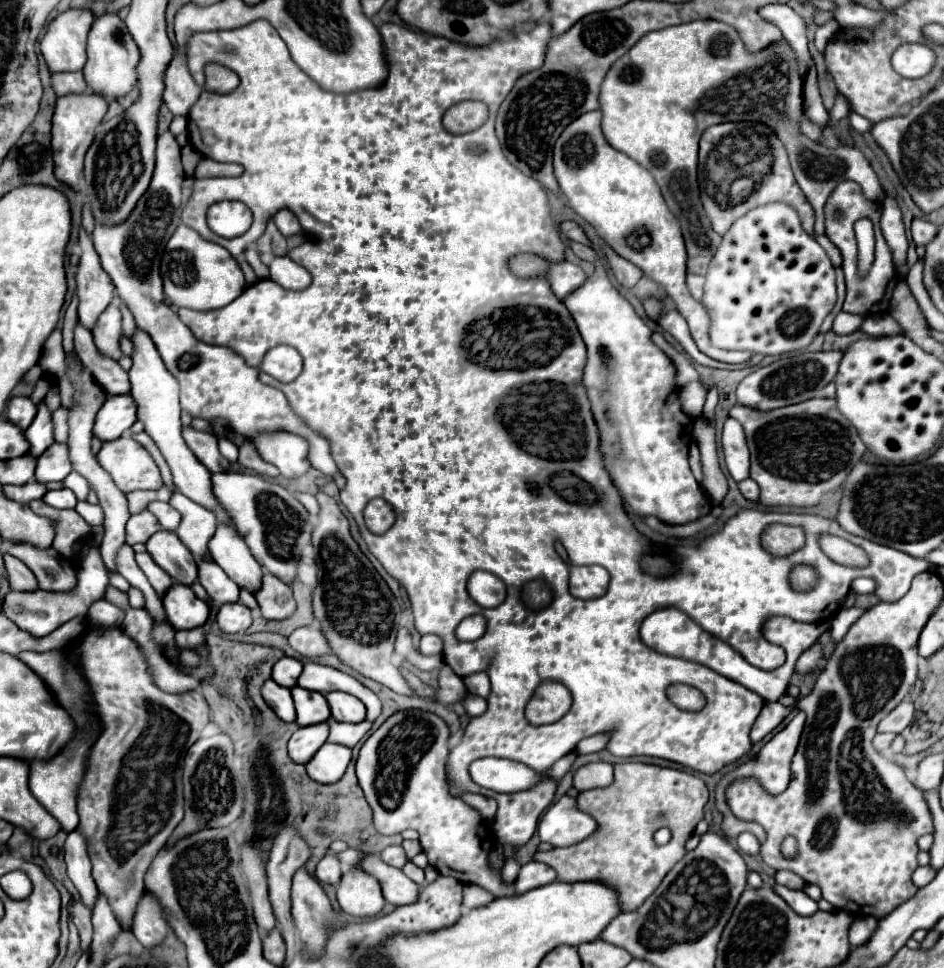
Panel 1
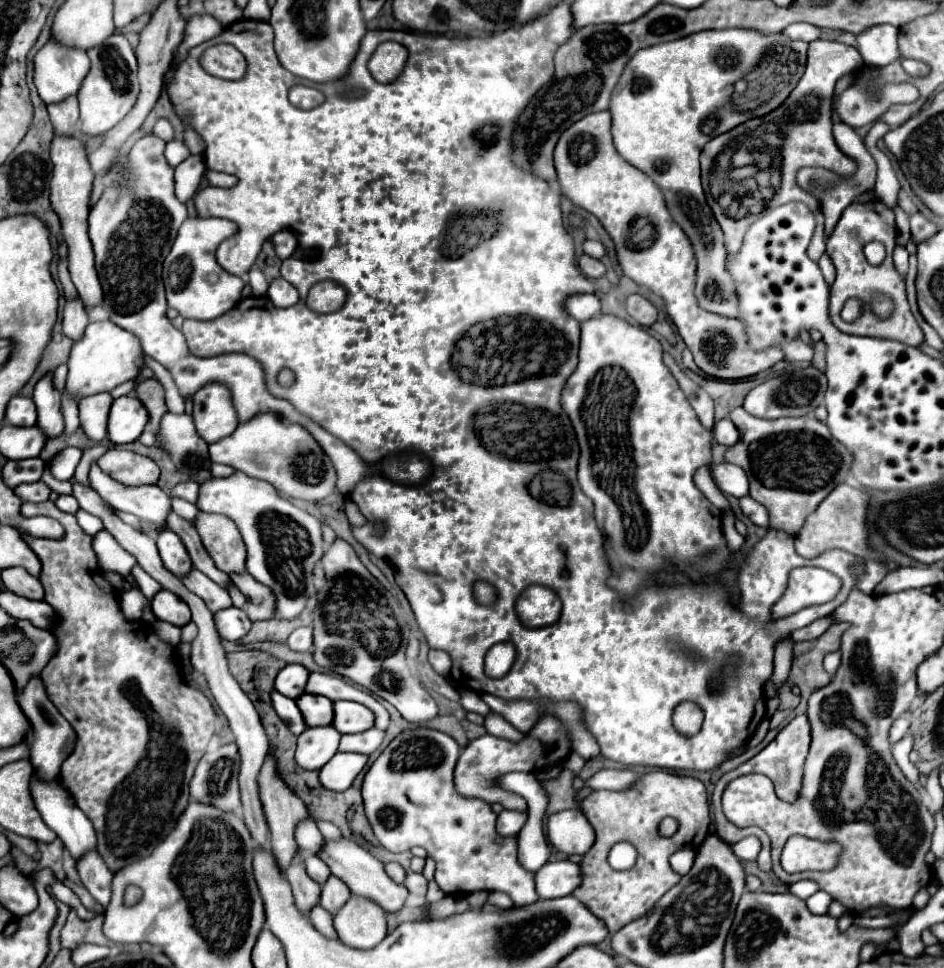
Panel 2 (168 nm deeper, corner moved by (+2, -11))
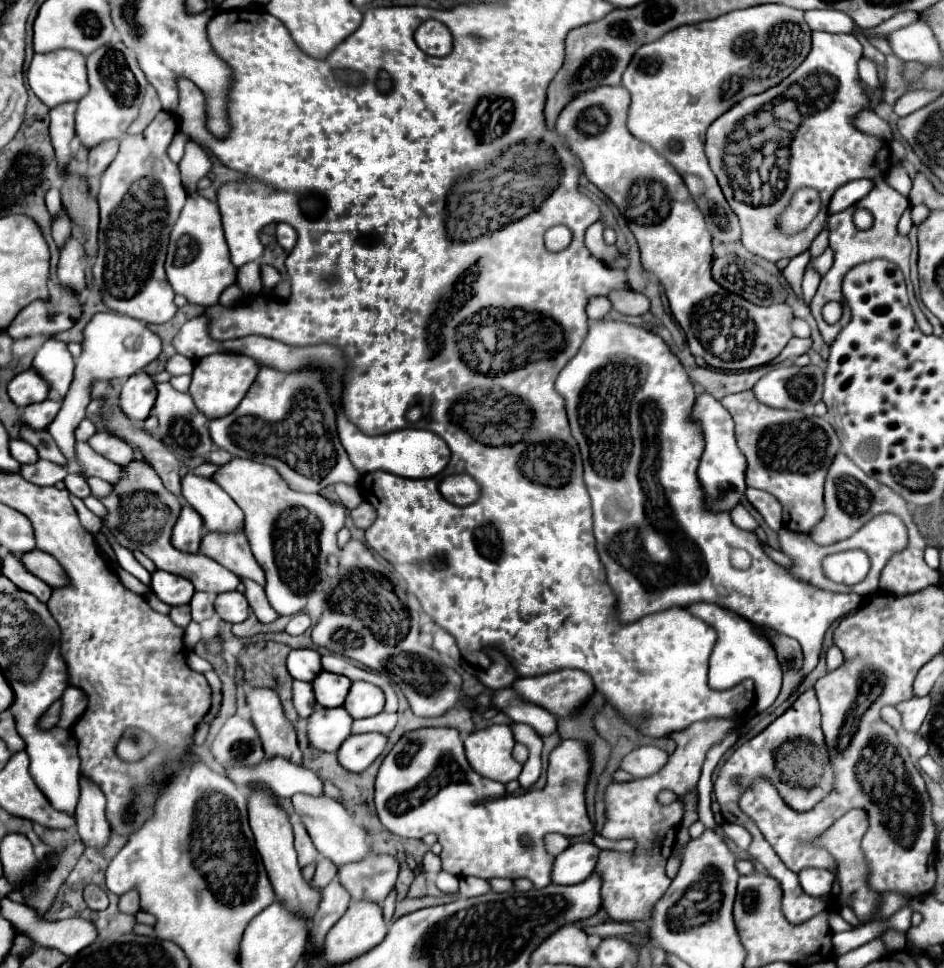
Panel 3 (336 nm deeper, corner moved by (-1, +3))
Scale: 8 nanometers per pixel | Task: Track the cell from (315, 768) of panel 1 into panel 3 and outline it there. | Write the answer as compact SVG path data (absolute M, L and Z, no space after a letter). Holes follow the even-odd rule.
M363 733L349 735L337 751L339 763L349 771L367 769L387 747L387 735L381 733Z

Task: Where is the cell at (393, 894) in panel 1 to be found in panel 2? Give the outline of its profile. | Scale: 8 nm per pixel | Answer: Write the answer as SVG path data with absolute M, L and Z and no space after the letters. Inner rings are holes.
M344 837L340 841L326 841L322 851L318 853L318 857L330 867L332 875L340 877L348 885L348 889L354 895L362 895L362 897L372 899L386 913L396 913L396 911L400 911L404 907L404 903L408 899L408 889L404 885L398 885L392 879L388 879L388 875L384 871L384 865L374 855L370 855L366 849L356 845L354 841L344 839Z

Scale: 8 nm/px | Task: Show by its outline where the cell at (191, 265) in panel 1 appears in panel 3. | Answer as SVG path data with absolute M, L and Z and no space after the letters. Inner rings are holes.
M191 193L187 203L177 219L165 261L167 279L177 295L183 295L189 303L211 307L219 301L219 295L225 287L233 285L237 279L237 267L229 259L229 249L223 237L219 205L201 197L199 193Z

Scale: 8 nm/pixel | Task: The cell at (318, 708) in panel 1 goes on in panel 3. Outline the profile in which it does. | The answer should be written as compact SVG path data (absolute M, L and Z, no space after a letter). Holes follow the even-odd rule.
M321 671L319 677L313 681L315 699L323 707L341 707L349 693L349 687L351 681L345 675L327 673L327 671Z

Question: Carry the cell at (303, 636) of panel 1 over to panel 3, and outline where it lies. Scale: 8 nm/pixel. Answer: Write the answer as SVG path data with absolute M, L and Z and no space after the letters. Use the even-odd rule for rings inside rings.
M297 613L297 615L291 617L291 621L289 621L289 625L287 625L285 631L289 635L301 635L301 633L305 633L309 629L309 625L311 625L309 617L305 613Z

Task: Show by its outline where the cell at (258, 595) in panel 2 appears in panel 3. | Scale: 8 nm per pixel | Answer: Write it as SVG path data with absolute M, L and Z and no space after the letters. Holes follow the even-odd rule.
M243 529L233 533L219 533L219 531L207 533L201 541L201 553L225 565L237 577L253 579L255 583L265 585L263 569L255 561Z

